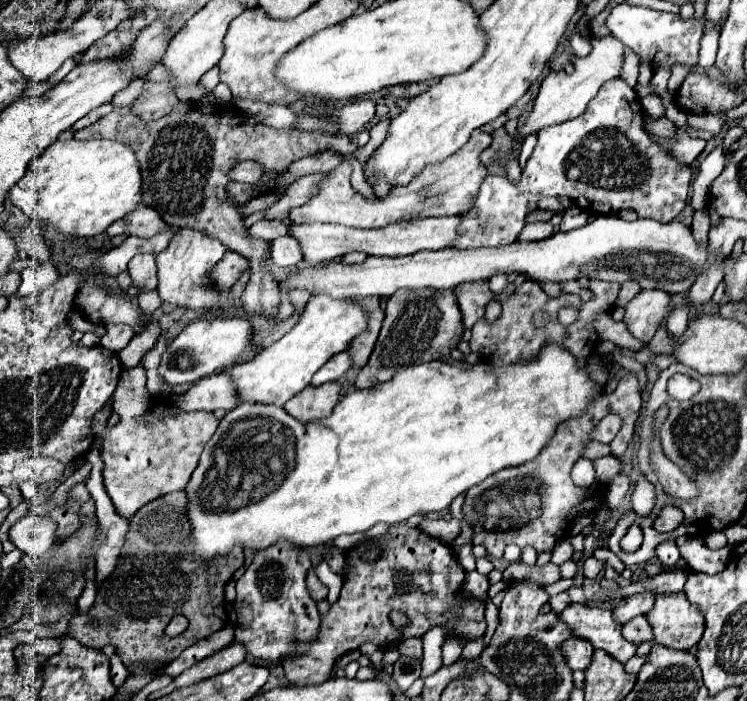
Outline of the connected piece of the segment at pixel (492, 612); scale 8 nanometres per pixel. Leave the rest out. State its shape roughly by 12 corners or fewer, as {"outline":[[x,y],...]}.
{"outline":[[486,600],[486,646],[498,626],[498,608]]}

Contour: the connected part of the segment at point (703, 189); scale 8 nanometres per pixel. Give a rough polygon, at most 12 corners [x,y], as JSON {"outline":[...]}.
{"outline":[[716,146],[700,164],[690,206],[706,208],[708,186],[722,172],[724,146]]}

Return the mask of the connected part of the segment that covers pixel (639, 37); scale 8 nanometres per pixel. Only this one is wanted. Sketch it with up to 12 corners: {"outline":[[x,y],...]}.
{"outline":[[612,8],[606,24],[654,68],[698,64],[706,16]]}

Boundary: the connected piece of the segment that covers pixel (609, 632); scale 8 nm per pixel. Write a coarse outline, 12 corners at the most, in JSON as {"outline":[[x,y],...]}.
{"outline":[[570,604],[558,618],[618,662],[636,654],[612,608]]}

